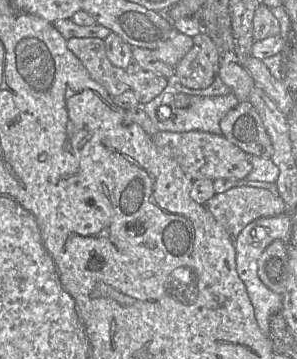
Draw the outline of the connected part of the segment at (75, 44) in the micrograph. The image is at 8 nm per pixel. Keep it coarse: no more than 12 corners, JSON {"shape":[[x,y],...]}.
{"shape":[[103,39],[66,44],[112,97],[130,90],[126,71],[109,61]]}

